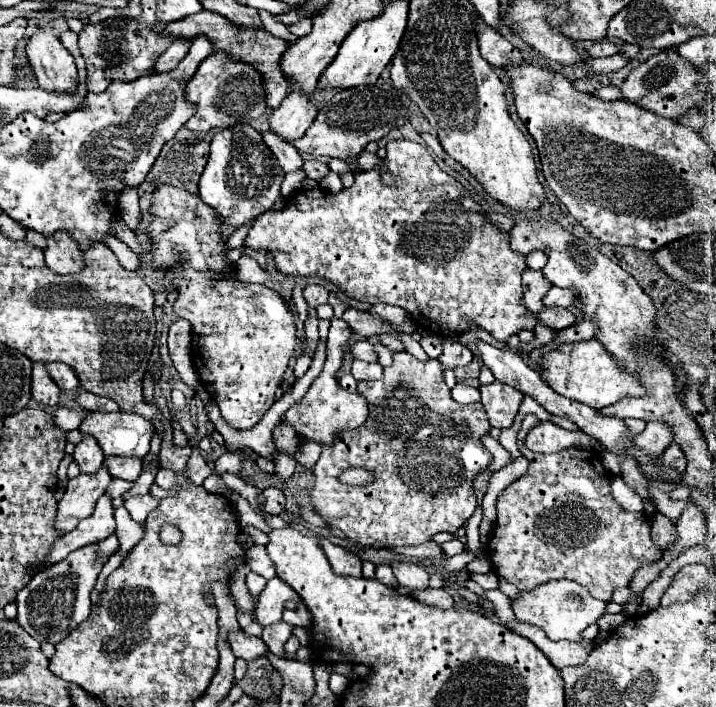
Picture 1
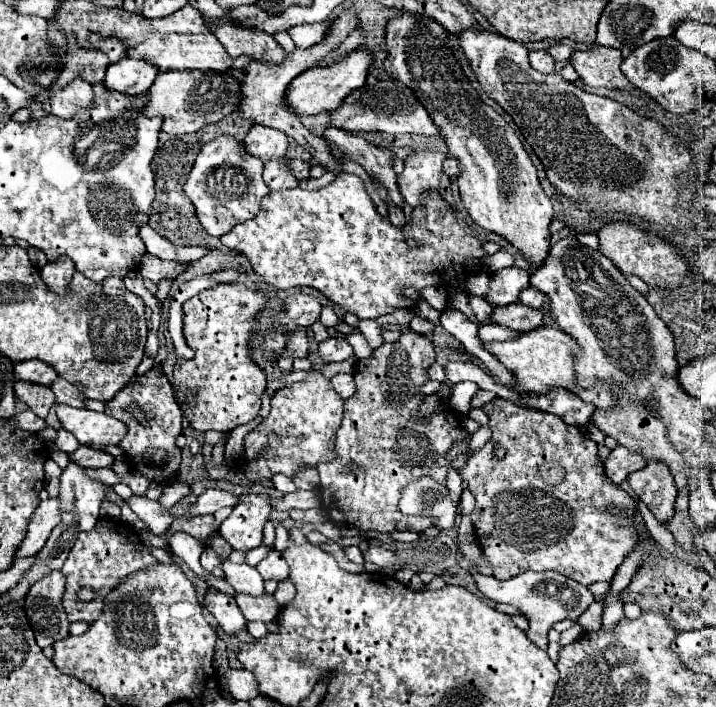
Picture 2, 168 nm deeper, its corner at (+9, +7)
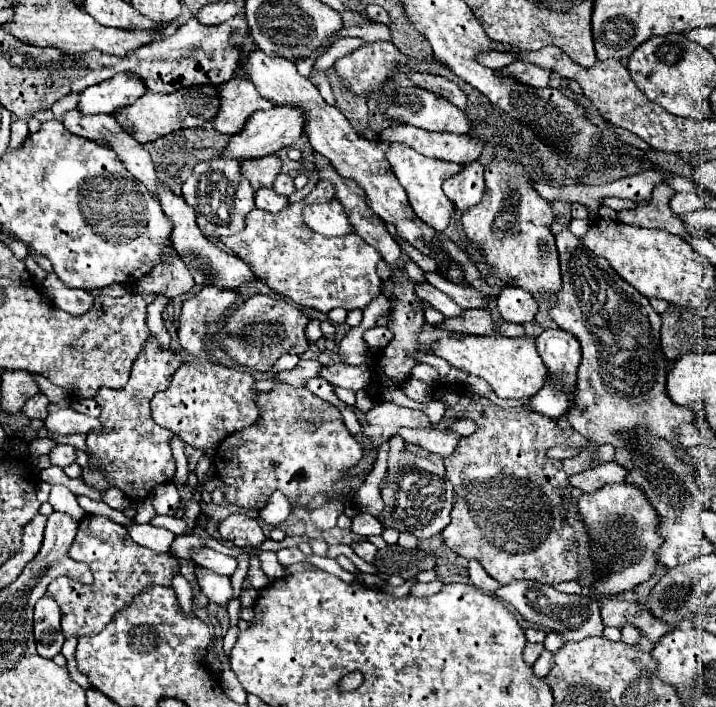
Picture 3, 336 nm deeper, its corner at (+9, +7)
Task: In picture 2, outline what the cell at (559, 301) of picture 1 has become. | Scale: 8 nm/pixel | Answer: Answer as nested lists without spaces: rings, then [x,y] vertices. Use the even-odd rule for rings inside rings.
[[[526,288],[526,290],[520,292],[518,302],[524,304],[524,306],[530,306],[530,308],[542,308],[542,304],[544,304],[544,294],[538,292],[538,290],[534,290],[534,288]]]

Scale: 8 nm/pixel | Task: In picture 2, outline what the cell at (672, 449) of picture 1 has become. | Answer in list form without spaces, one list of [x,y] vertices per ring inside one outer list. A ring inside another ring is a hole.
[[[652,462],[638,472],[628,476],[628,484],[634,496],[648,506],[648,510],[656,516],[660,524],[668,524],[674,516],[674,500],[676,500],[676,486],[672,474],[660,462]]]

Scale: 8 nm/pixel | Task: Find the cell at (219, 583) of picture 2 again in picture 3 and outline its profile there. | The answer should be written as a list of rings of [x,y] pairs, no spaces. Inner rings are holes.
[[[132,524],[128,526],[128,534],[132,534],[132,540],[144,548],[150,548],[154,552],[170,552],[170,544],[174,534],[164,528],[154,528],[150,524]]]

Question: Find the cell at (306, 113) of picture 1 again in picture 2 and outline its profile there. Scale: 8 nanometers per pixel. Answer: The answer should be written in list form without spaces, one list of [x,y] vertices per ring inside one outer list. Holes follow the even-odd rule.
[[[254,124],[244,140],[244,148],[248,154],[258,156],[266,164],[270,160],[284,158],[288,148],[288,136],[278,130],[270,130]]]

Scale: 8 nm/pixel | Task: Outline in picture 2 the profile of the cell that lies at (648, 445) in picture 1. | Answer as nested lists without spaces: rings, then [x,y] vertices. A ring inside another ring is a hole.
[[[618,446],[610,452],[610,456],[604,462],[604,472],[612,484],[622,484],[630,472],[642,470],[646,466],[646,460],[638,454],[630,454],[624,446]]]

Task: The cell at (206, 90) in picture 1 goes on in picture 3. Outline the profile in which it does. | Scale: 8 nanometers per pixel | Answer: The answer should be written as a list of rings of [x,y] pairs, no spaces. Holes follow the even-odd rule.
[[[188,86],[170,94],[154,94],[146,90],[134,104],[120,108],[118,112],[118,122],[120,126],[134,128],[136,130],[136,140],[140,144],[162,138],[174,130],[182,128],[200,128],[212,118],[216,118],[220,110],[220,92],[218,86]]]

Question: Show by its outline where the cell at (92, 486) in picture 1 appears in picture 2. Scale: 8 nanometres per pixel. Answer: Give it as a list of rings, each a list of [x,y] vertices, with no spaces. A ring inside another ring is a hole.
[[[58,498],[40,502],[40,506],[36,508],[36,514],[30,520],[28,534],[22,540],[22,546],[18,546],[18,550],[16,550],[16,558],[34,556],[34,554],[38,554],[38,550],[42,550],[46,538],[50,536],[50,530],[58,522],[58,510],[60,510]]]

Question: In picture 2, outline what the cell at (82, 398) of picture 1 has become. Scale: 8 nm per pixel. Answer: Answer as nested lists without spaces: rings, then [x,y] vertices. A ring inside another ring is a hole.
[[[56,378],[50,388],[52,388],[54,396],[56,396],[56,402],[68,404],[72,408],[84,408],[86,398],[82,398],[82,394],[78,394],[78,388],[74,384],[70,384],[70,382],[62,380],[62,378]]]

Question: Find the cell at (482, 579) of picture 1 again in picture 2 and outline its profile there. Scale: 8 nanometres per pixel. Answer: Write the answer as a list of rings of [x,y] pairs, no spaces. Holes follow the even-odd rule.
[[[522,572],[522,574],[518,574],[518,576],[510,578],[510,580],[504,580],[504,582],[500,582],[500,580],[492,578],[492,576],[476,574],[474,580],[476,580],[478,590],[486,598],[490,598],[492,602],[512,604],[512,606],[520,608],[526,614],[526,618],[530,622],[528,636],[534,642],[538,638],[546,636],[548,630],[552,628],[552,624],[562,622],[566,618],[576,620],[594,602],[594,596],[592,596],[592,592],[586,586],[582,586],[580,582],[574,582],[570,578],[564,578],[558,572]]]

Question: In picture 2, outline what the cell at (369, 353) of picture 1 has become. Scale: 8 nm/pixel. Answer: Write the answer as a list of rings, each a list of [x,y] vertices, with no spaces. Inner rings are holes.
[[[328,338],[326,342],[322,342],[318,346],[318,356],[322,360],[322,364],[328,362],[342,362],[350,356],[354,356],[352,346],[346,342],[346,338]]]

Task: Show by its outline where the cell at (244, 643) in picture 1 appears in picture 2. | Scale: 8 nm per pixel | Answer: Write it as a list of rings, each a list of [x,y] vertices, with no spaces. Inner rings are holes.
[[[206,592],[204,594],[204,606],[208,608],[210,614],[214,614],[214,618],[218,620],[218,624],[228,632],[228,634],[236,634],[238,630],[242,630],[246,626],[246,620],[236,604],[236,600],[224,592]]]

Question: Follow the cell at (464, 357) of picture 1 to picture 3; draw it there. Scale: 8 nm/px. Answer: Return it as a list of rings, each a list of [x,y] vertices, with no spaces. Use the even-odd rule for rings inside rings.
[[[417,363],[411,371],[411,376],[433,387],[439,381],[437,370],[425,363]]]

